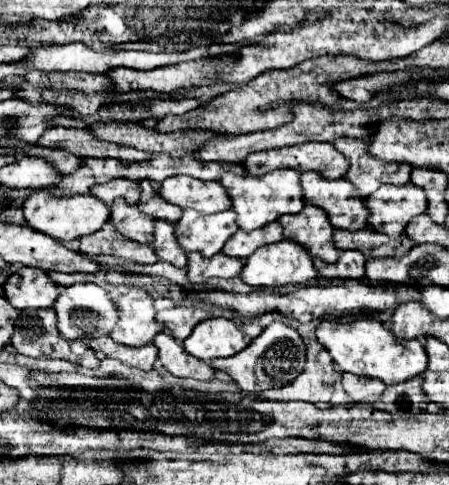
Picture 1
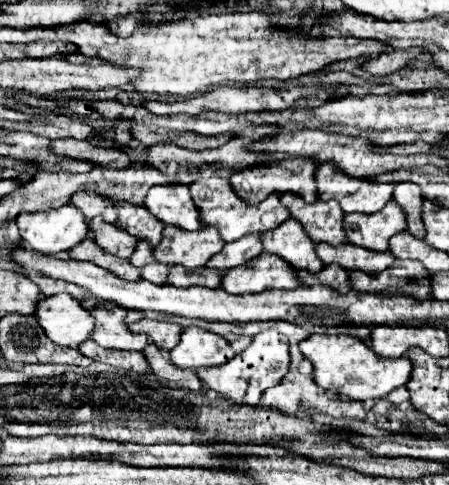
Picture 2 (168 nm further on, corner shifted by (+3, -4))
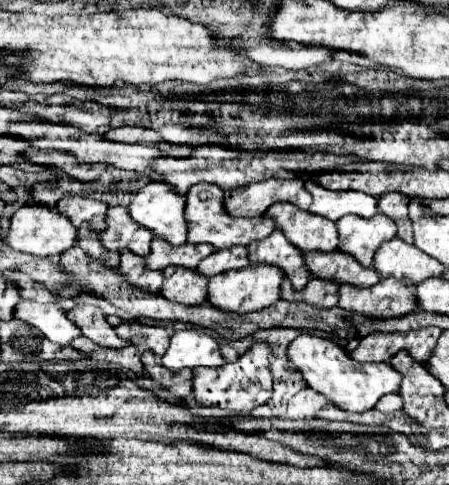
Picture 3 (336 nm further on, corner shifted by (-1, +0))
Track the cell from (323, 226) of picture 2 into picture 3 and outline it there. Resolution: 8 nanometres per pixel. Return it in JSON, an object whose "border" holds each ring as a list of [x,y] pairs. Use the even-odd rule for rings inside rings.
{"border":[[[276,204],[266,212],[266,218],[276,222],[276,230],[280,230],[292,246],[302,252],[332,252],[336,250],[338,234],[336,224],[328,218],[320,218],[302,210],[296,210],[292,204]]]}

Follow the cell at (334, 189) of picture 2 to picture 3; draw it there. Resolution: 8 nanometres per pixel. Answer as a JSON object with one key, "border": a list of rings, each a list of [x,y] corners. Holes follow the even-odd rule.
{"border":[[[304,182],[304,188],[312,194],[312,206],[308,208],[310,214],[324,216],[328,220],[338,220],[346,214],[354,214],[360,218],[372,218],[378,212],[376,198],[364,192],[332,192],[322,188],[316,182]]]}

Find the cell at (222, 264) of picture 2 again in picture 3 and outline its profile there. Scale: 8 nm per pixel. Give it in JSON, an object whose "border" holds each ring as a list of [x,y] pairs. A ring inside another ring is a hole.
{"border":[[[234,246],[234,248],[212,252],[208,258],[200,262],[196,270],[210,278],[228,270],[240,270],[242,266],[248,266],[248,250],[244,246]]]}

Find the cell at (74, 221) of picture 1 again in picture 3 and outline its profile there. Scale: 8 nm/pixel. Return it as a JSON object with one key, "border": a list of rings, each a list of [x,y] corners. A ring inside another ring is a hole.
{"border":[[[26,204],[26,206],[18,208],[14,212],[14,216],[10,218],[10,230],[4,236],[4,240],[16,252],[24,252],[24,254],[32,254],[32,256],[42,256],[44,258],[44,256],[62,254],[64,250],[74,246],[76,232],[78,230],[70,224],[68,218],[64,218],[62,214],[50,210],[48,206]]]}

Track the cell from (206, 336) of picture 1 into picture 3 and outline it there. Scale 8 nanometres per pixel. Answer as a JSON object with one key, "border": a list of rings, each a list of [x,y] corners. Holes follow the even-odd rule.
{"border":[[[200,328],[190,330],[178,330],[170,336],[170,346],[166,354],[162,356],[162,366],[180,372],[182,368],[218,368],[224,364],[224,358],[220,356],[218,342],[204,334]]]}

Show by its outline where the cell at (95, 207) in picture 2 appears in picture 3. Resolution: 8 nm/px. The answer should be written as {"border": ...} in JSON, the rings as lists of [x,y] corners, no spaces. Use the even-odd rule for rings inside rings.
{"border":[[[76,196],[76,198],[62,198],[56,208],[58,214],[64,214],[76,228],[80,224],[88,224],[92,232],[102,232],[106,226],[106,210],[108,206],[100,200],[90,196]]]}

